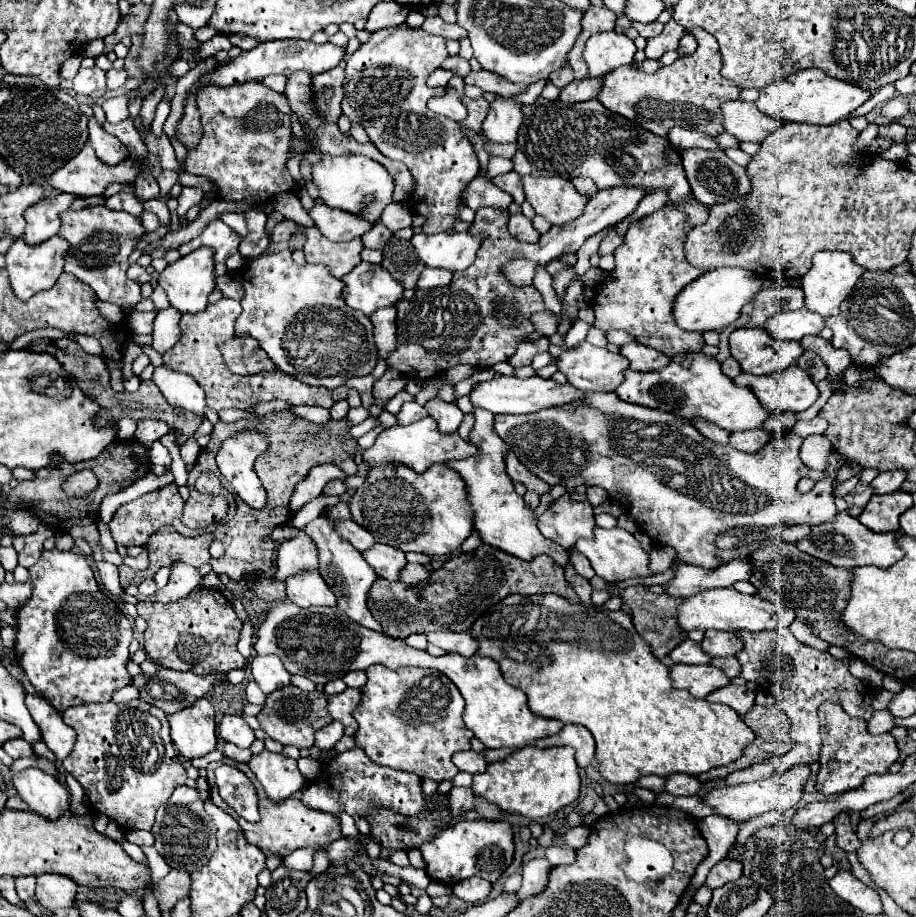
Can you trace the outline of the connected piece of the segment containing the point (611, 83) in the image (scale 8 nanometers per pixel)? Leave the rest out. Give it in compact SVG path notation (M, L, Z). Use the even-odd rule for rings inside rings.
M688 29L694 33L698 47L692 55L674 61L656 73L644 73L634 65L624 65L602 79L600 93L596 99L610 111L636 121L648 131L666 137L668 129L674 125L684 125L688 129L698 129L708 135L718 135L724 131L720 119L720 103L738 99L740 89L728 83L720 75L722 57L716 39L704 29Z

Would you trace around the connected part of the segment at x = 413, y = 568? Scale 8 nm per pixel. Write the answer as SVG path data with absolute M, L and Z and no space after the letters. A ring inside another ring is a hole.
M408 563L400 573L400 581L406 585L418 585L420 581L428 579L428 571L418 563Z

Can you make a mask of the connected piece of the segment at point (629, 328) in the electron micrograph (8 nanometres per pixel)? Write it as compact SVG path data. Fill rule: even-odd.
M666 205L630 225L624 243L614 251L616 269L610 273L612 281L600 285L600 291L592 301L596 315L594 325L598 329L622 329L634 335L642 345L654 347L668 357L702 350L705 345L702 333L680 329L672 315L672 303L676 301L676 295L688 283L704 275L704 269L690 265L686 259L684 241L688 231L688 215L672 205Z

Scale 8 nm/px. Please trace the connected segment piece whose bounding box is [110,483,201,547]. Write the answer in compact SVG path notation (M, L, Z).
M170 483L170 485L162 487L162 489L156 489L156 491L148 493L148 495L144 495L144 497L138 497L138 499L122 505L114 513L114 517L110 521L112 537L114 537L114 541L118 545L124 545L124 547L128 547L128 545L146 545L150 535L156 533L158 527L162 527L162 525L173 525L180 534L186 537L196 537L201 534L200 530L190 529L181 521L184 506L185 501L180 497L176 483Z

